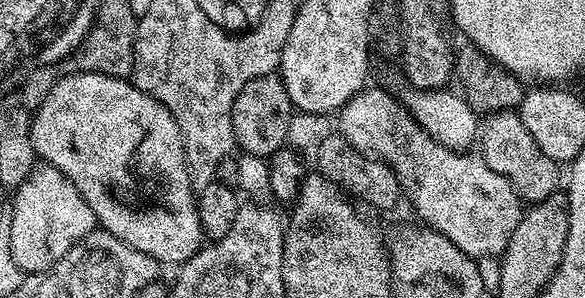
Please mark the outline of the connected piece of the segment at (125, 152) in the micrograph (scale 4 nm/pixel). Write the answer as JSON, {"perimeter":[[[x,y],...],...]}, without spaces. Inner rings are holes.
{"perimeter":[[[83,71],[76,75],[64,76],[60,81],[56,81],[56,85],[52,85],[48,95],[44,97],[44,101],[33,112],[30,120],[30,137],[35,156],[43,164],[60,169],[60,173],[64,173],[64,177],[68,177],[68,181],[72,181],[72,185],[76,185],[80,197],[84,197],[84,201],[88,201],[97,226],[110,235],[115,235],[120,241],[124,241],[124,245],[132,245],[132,249],[140,249],[140,253],[148,253],[148,257],[152,257],[159,265],[186,263],[204,245],[196,192],[190,185],[186,150],[184,149],[184,141],[180,137],[180,129],[176,125],[172,113],[168,113],[168,109],[164,109],[164,105],[160,105],[160,101],[156,101],[151,95],[134,86],[133,82],[117,79],[111,75],[84,73]]]}

